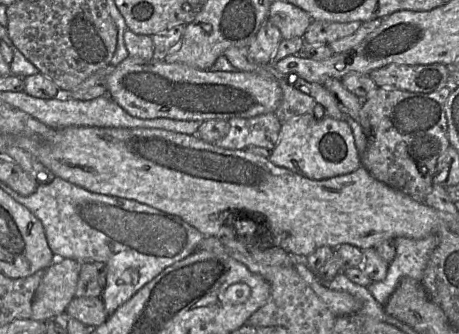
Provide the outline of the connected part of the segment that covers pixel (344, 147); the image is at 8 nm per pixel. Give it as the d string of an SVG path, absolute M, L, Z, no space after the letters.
M312 114L295 116L282 123L279 140L275 148L270 151L268 159L276 166L287 168L313 180L348 174L362 165L361 152L356 147L355 138L348 123L345 120L337 120L331 117L317 118Z

